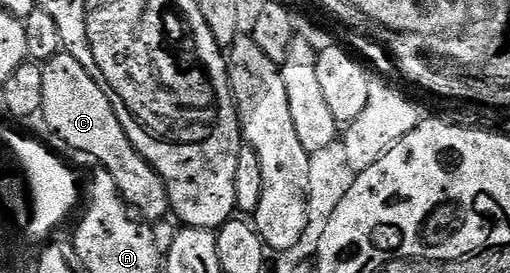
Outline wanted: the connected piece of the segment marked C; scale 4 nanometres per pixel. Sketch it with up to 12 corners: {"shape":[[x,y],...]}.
{"shape":[[67,52],[42,66],[44,122],[114,176],[139,217],[170,214],[164,181],[106,92]]}

